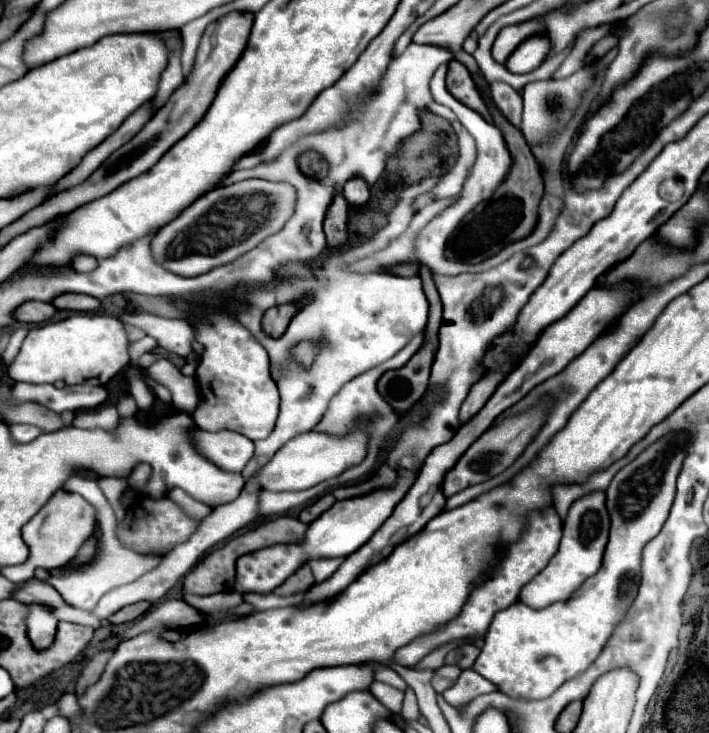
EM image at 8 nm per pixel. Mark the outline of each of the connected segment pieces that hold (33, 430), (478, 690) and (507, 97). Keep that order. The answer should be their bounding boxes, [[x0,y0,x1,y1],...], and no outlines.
[[10,425,42,443],[442,669,496,709],[492,83,522,129]]

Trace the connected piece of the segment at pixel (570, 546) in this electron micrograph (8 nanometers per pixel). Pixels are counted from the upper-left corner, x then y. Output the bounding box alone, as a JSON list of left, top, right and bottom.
[520,493,610,609]

